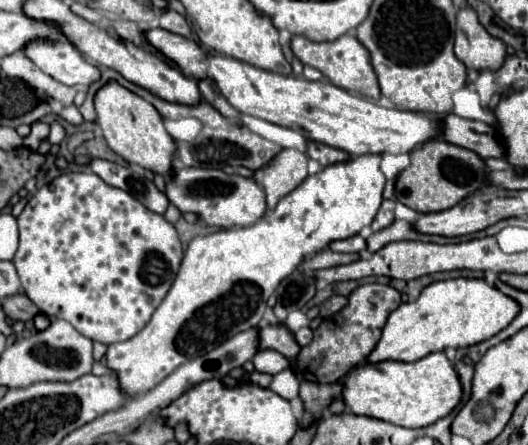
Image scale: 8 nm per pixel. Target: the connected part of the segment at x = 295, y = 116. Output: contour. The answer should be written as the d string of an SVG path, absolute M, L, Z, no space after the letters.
M164 29L146 31L146 39L168 59L172 59L184 75L194 79L212 79L220 93L240 113L294 129L306 139L342 149L352 157L366 153L410 153L416 145L428 141L434 135L440 135L442 129L442 121L436 117L402 109L384 109L374 105L374 101L368 101L332 83L308 81L294 75L278 75L232 57L210 55L208 51L200 49L194 39L172 35Z

